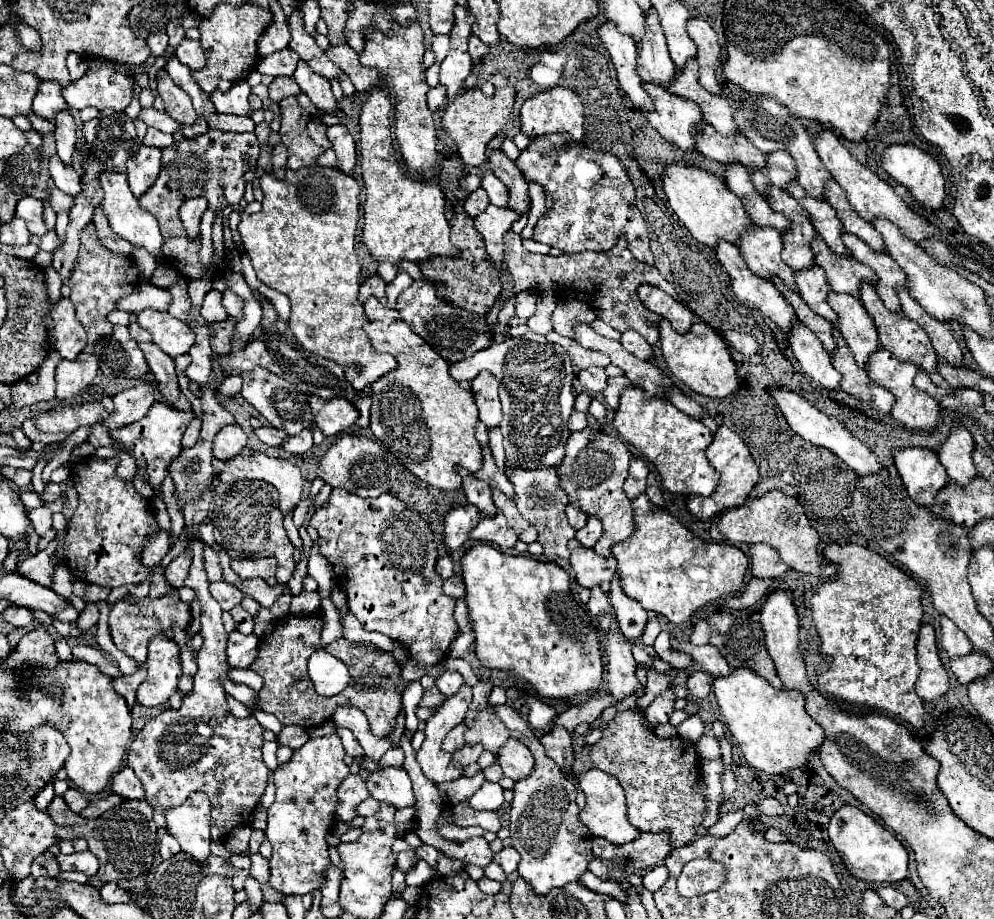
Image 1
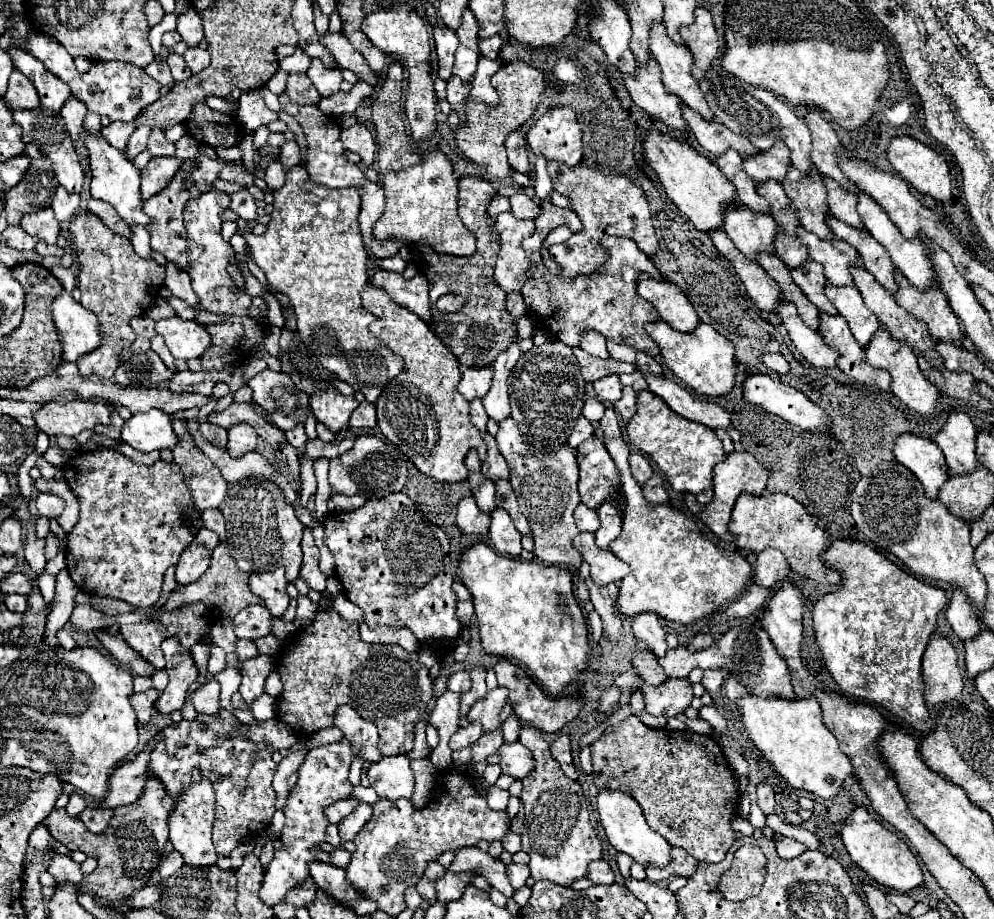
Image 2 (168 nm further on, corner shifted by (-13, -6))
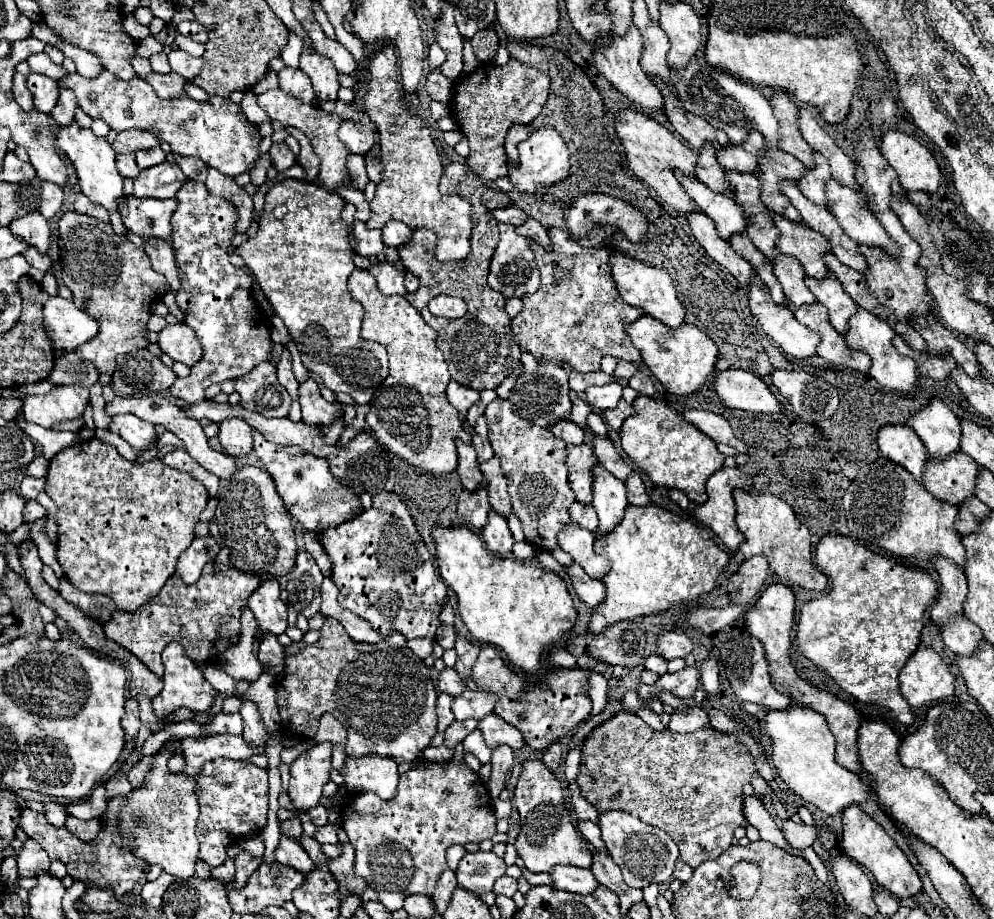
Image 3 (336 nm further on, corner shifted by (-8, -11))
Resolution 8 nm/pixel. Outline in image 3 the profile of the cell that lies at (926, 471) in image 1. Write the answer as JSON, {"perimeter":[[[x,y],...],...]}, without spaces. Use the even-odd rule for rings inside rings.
{"perimeter":[[[884,426],[878,434],[878,446],[888,460],[906,468],[916,482],[922,482],[928,452],[910,426]]]}

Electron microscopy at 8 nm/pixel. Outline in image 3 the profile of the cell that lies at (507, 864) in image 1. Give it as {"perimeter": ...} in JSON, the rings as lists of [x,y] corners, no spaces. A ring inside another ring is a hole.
{"perimeter":[[[502,876],[494,882],[494,894],[504,894],[504,896],[514,896],[518,892],[518,884],[510,876]]]}

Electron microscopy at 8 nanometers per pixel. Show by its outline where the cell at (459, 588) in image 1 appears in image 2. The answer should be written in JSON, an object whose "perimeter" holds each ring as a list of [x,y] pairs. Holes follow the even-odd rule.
{"perimeter":[[[471,599],[457,605],[457,615],[459,615],[459,619],[461,619],[461,625],[467,627],[469,621],[473,619],[473,603],[471,603]]]}

